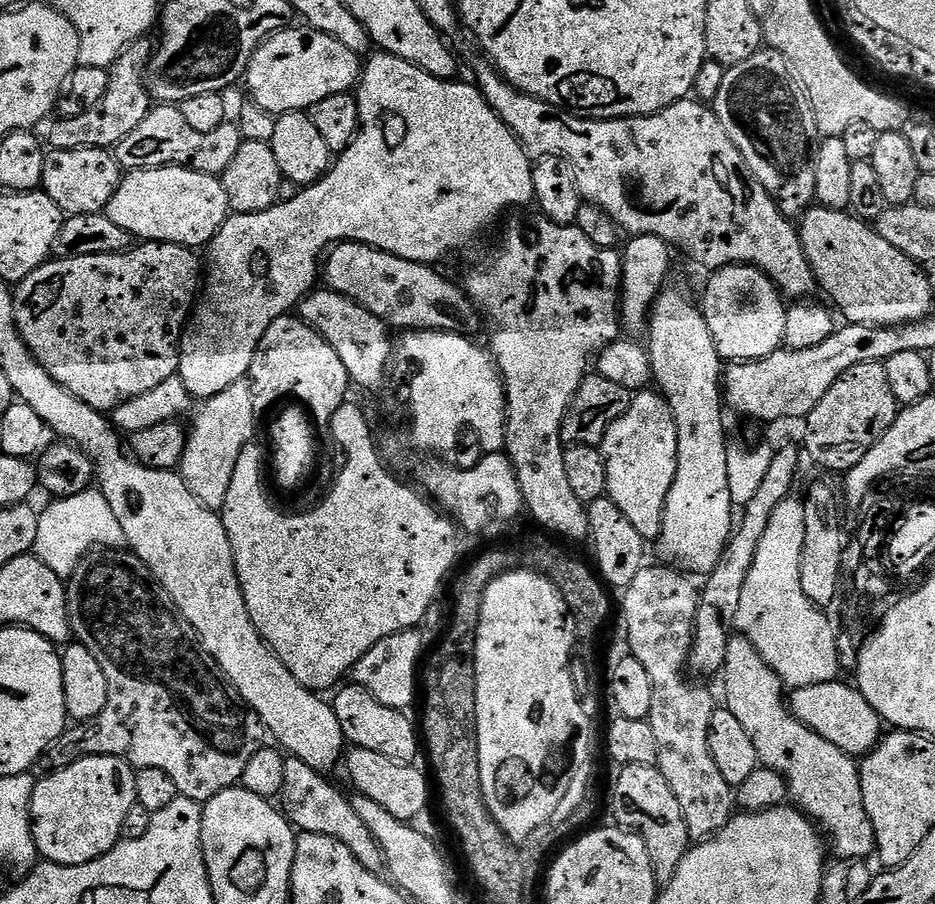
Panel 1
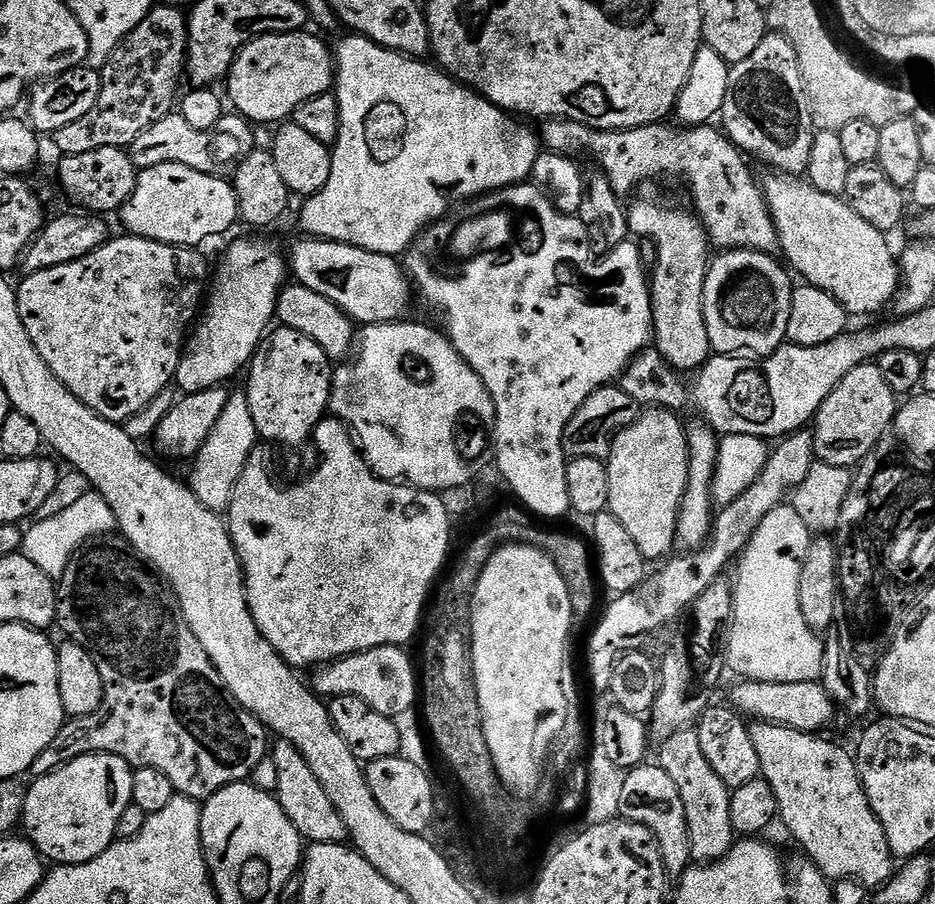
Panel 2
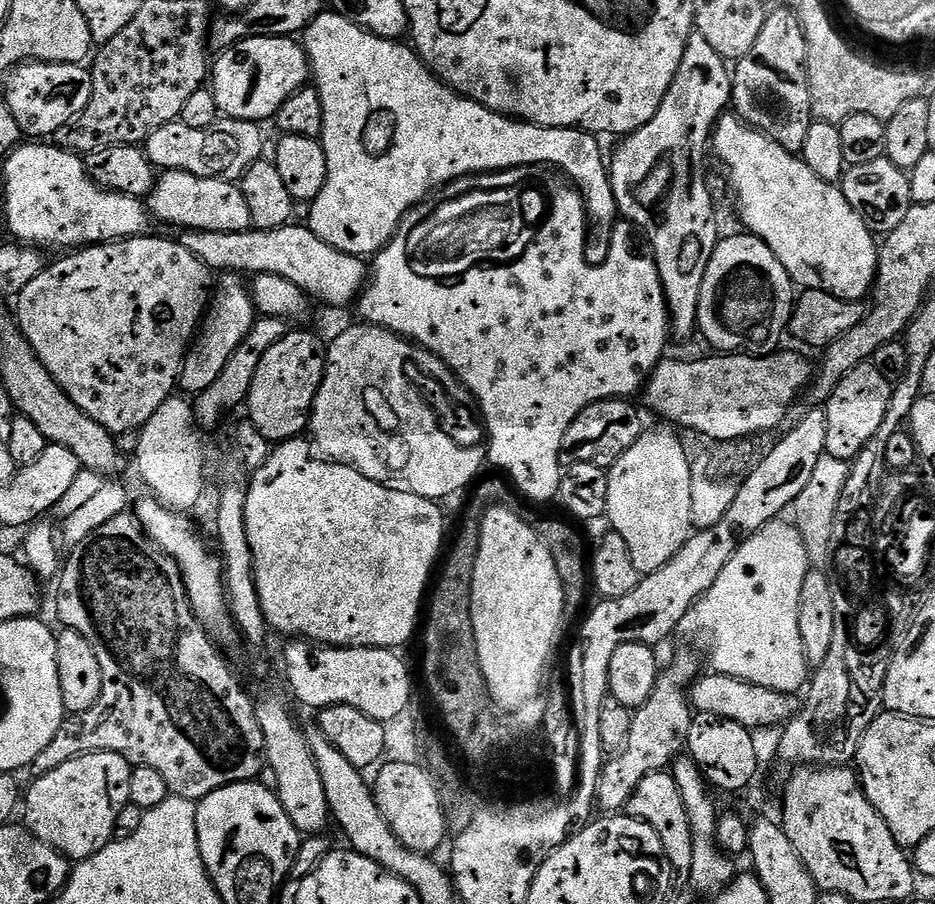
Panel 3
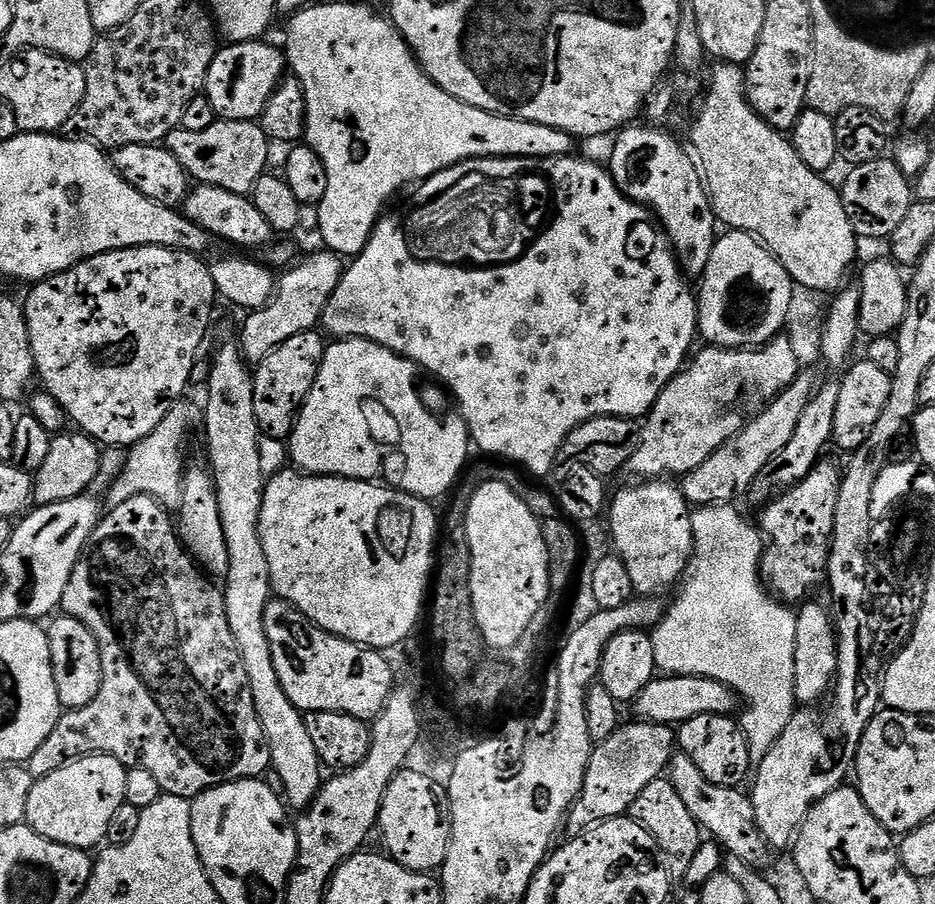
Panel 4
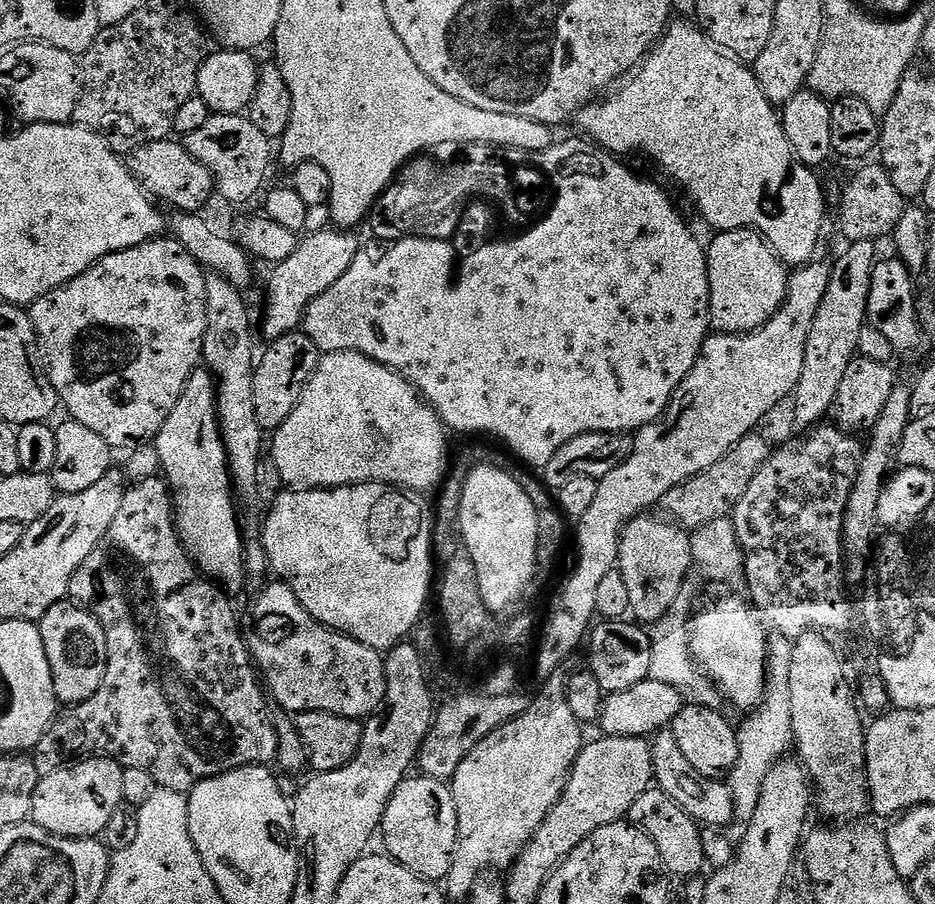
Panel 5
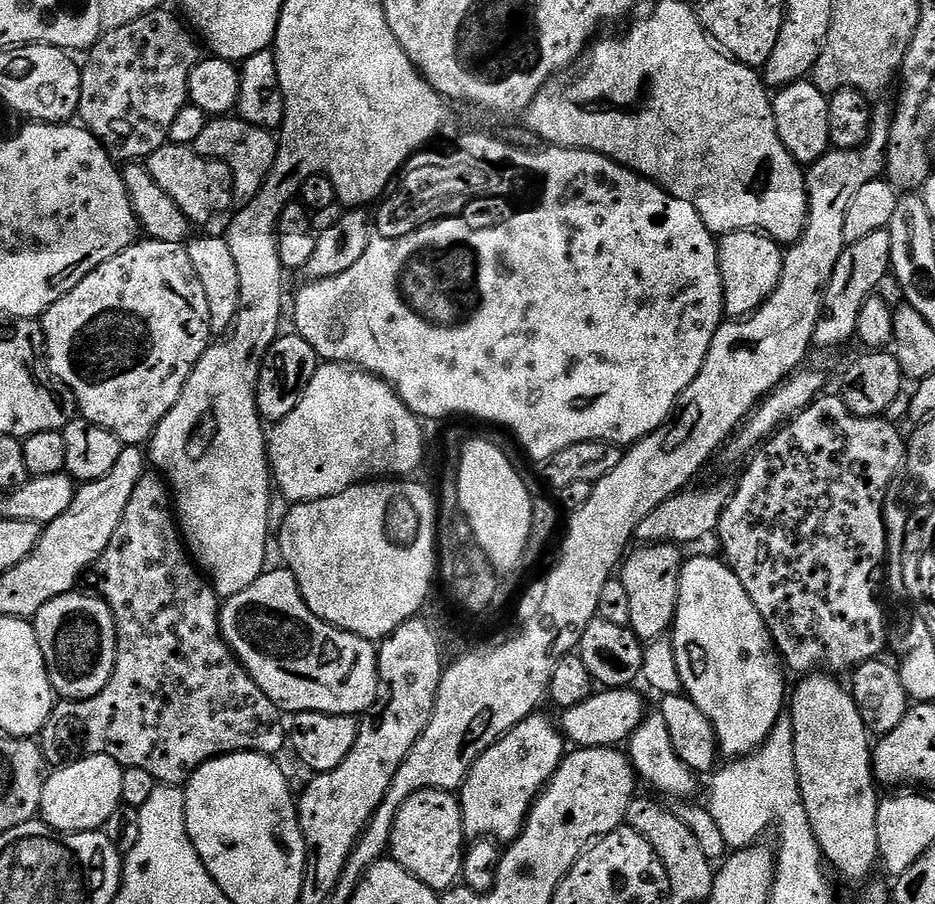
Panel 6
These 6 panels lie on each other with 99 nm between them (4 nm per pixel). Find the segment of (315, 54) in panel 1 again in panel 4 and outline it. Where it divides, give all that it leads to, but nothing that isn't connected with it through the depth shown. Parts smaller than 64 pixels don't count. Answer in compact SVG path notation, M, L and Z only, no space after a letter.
M263 39L247 40L241 44L229 43L228 48L221 47L217 51L214 62L210 62L208 76L204 79L203 95L207 96L210 106L214 106L217 117L221 120L251 120L259 121L264 112L266 102L286 76L286 57L279 47L264 44Z

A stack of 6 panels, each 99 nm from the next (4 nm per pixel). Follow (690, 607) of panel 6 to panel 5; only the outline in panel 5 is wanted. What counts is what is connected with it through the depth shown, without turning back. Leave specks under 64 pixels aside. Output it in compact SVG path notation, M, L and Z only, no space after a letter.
M728 596L725 600L714 601L700 613L697 611L690 620L688 651L692 653L701 673L707 679L709 676L716 680L721 694L734 707L741 708L744 714L748 714L760 707L760 703L764 701L764 692L768 688L770 638L764 634L766 630L757 613L741 600L736 596Z

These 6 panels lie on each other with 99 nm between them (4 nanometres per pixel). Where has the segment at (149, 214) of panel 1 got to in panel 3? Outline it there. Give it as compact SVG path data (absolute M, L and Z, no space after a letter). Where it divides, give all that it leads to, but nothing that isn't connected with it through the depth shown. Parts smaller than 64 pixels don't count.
M161 171L152 195L147 197L146 207L155 219L157 216L162 223L173 224L179 230L246 232L252 228L250 206L246 206L246 198L242 198L240 185L228 178L202 178L189 172Z

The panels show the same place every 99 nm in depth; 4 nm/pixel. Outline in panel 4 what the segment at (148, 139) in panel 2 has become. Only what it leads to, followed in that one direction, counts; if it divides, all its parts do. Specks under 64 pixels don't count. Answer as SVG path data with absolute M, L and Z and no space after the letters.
M217 118L207 130L186 130L178 127L167 138L166 147L182 162L182 166L188 171L189 177L200 184L209 184L230 190L230 194L248 196L252 187L258 182L258 178L265 175L268 164L268 147L270 141L268 135L260 129L259 123L251 120L221 120Z

